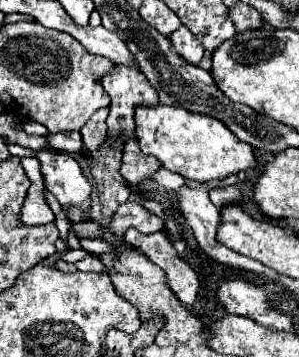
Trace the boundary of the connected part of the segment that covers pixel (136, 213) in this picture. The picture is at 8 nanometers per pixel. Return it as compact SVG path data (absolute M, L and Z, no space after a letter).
M126 201L116 211L116 217L112 217L112 233L122 237L122 233L128 227L134 227L144 235L152 235L152 233L158 233L164 229L164 221L158 219L154 213L146 211L142 205Z

